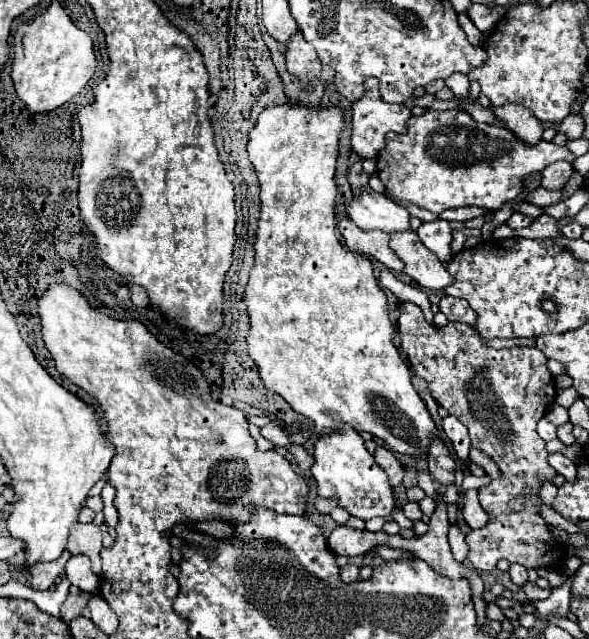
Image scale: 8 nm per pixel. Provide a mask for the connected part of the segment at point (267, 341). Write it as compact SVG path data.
M271 104L271 106L265 106L263 108L263 112L259 114L259 120L257 120L257 124L251 128L251 132L249 132L249 144L247 144L247 150L249 150L249 158L251 158L251 164L255 166L255 170L257 170L257 176L259 176L259 184L261 184L261 218L259 218L259 226L257 226L257 240L255 240L255 266L253 266L253 270L251 270L251 276L249 276L249 284L247 284L247 290L245 290L245 302L247 302L247 308L249 308L249 316L251 316L251 330L249 330L249 336L247 336L247 344L249 344L249 356L255 360L255 364L259 366L259 374L261 374L261 378L263 378L263 384L265 384L265 388L267 390L273 390L273 392L277 392L281 398L285 398L287 400L287 404L297 412L297 414L303 414L303 416L307 416L307 418L311 418L313 420L313 424L315 424L315 434L329 434L329 432L335 432L335 430L341 430L345 424L349 424L353 430L357 430L357 432L369 432L369 434L373 434L375 438L379 438L379 440L383 440L383 444L389 448L389 450L393 450L393 452L399 452L399 454L407 454L407 456L413 456L413 458L427 458L427 452L429 452L429 446L431 446L431 442L433 442L433 438L439 438L439 440L443 440L445 442L445 446L447 446L447 440L445 440L445 436L437 430L437 424L433 422L433 418L431 418L431 414L429 414L429 410L427 410L427 406L425 406L425 402L421 400L421 396L417 394L417 390L413 388L413 382L411 382L411 370L409 370L409 364L403 360L403 356L401 356L401 352L395 348L395 344L393 344L393 332L395 332L395 328L393 328L393 324L389 322L389 312L387 312L387 296L385 296L385 292L379 288L379 284L377 284L377 278L375 278L375 274L373 274L373 264L371 264L371 260L369 258L365 258L365 256L361 256L361 254L357 254L357 252L351 252L343 242L341 242L341 236L339 236L339 232L337 232L337 218L335 218L335 198L337 198L337 186L335 186L335 162L337 162L337 148L339 148L339 134L341 134L341 130L343 130L343 116L341 116L341 108L339 106L329 106L329 108L321 108L321 106L303 106L303 104Z

